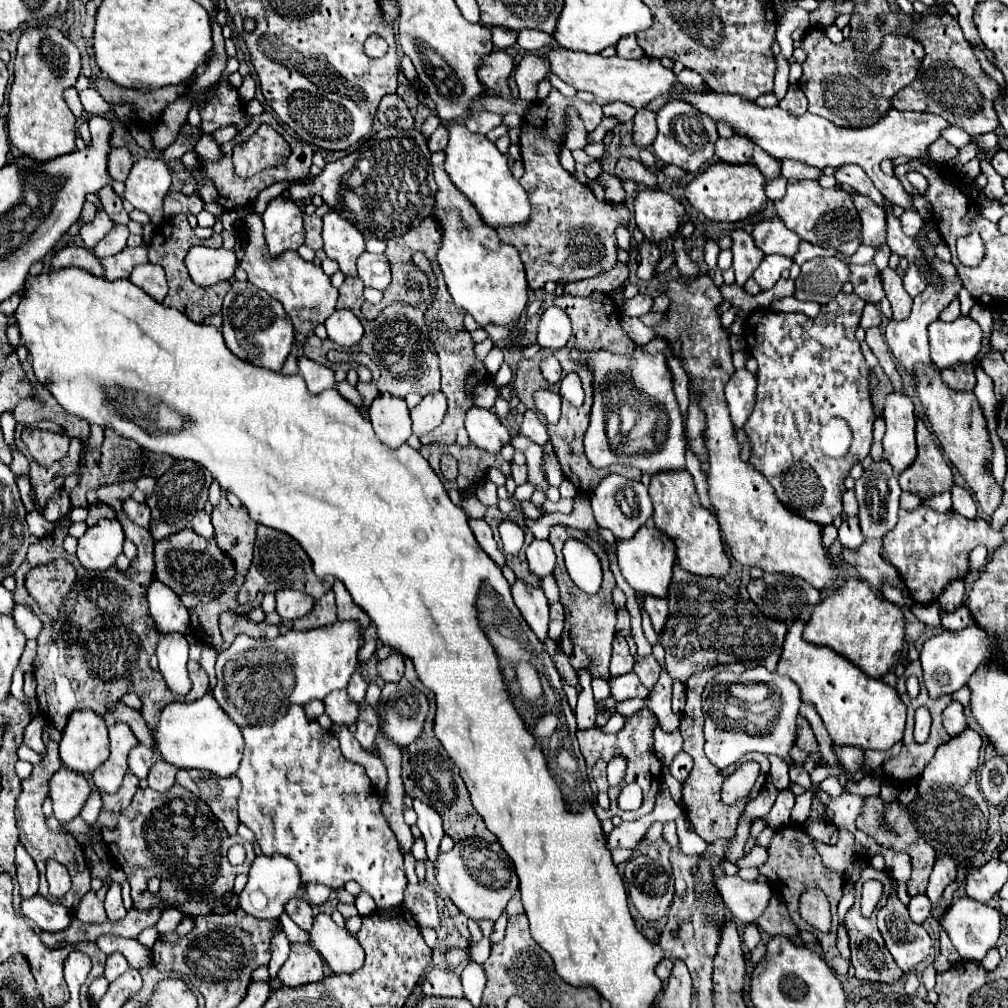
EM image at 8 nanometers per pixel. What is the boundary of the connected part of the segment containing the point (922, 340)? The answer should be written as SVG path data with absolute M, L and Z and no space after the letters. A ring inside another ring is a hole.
M945 281L945 293L941 293L941 297L933 297L933 289L925 289L923 293L917 295L917 299L913 299L913 309L911 315L903 321L889 321L889 325L885 327L885 341L891 349L891 353L895 355L895 359L907 367L907 373L911 373L913 377L917 377L915 373L915 365L933 365L931 357L929 357L929 343L927 343L927 327L929 323L933 323L937 319L937 315L941 313L941 309L945 309L959 293L961 289L961 281Z

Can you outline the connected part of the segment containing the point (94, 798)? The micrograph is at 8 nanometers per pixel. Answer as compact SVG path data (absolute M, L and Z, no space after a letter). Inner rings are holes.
M91 791L91 795L89 795L89 799L85 801L85 807L81 809L81 817L83 817L83 821L87 823L87 825L93 825L95 821L97 821L97 817L99 817L99 813L101 813L101 793L99 791Z

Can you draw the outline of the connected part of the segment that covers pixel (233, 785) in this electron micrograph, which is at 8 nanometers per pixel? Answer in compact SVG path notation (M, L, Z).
M181 769L177 773L177 783L205 801L229 833L237 833L237 797L241 791L241 781L235 775L221 779L201 769Z

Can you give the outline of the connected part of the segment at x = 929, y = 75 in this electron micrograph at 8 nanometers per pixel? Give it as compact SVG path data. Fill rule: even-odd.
M947 13L945 17L921 15L921 25L913 25L911 33L911 37L915 37L923 45L925 59L917 81L913 81L913 85L901 89L897 97L893 97L893 109L937 113L951 125L965 129L969 135L995 131L999 127L995 97L1003 95L1001 87L981 69L981 63L975 57L969 41L965 41L957 19Z

